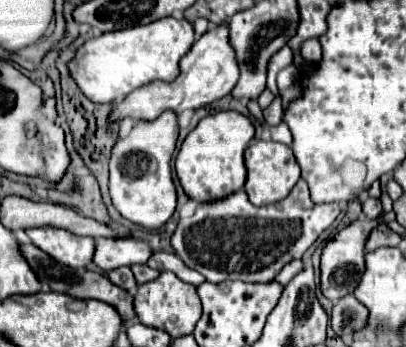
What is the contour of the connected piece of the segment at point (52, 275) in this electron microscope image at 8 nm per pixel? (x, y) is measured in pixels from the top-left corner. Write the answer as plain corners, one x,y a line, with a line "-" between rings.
32,243
30,245
20,245
20,249
22,249
26,261
30,263
30,267
34,269
34,273
38,275
38,279
40,281
48,281
48,285
50,285
52,291
66,293
66,295
76,297
76,299
96,299
96,301
104,301
104,303
112,305
120,313
120,317
122,317
124,323
136,317
136,313
134,313
134,295
130,291
114,285
108,279
106,273
96,273
96,271
88,271
88,269
72,269
72,267
66,267
66,265
54,261
50,255
46,255
42,249
38,249

